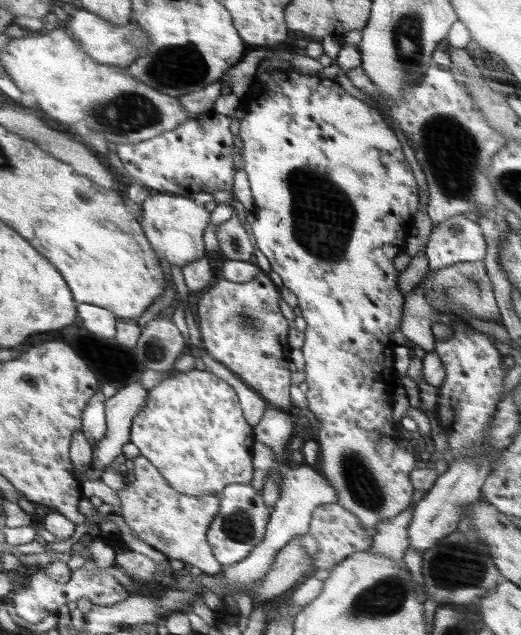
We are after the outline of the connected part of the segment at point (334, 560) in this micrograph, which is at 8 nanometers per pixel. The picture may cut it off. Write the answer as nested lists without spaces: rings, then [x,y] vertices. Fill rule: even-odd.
[[[338,503],[318,506],[313,512],[312,520],[308,525],[308,532],[319,543],[319,550],[312,555],[313,566],[317,570],[330,570],[330,567],[333,568],[349,555],[368,550],[373,542],[373,537],[367,534],[365,529],[359,524],[356,515],[352,515],[348,509],[340,507]]]

